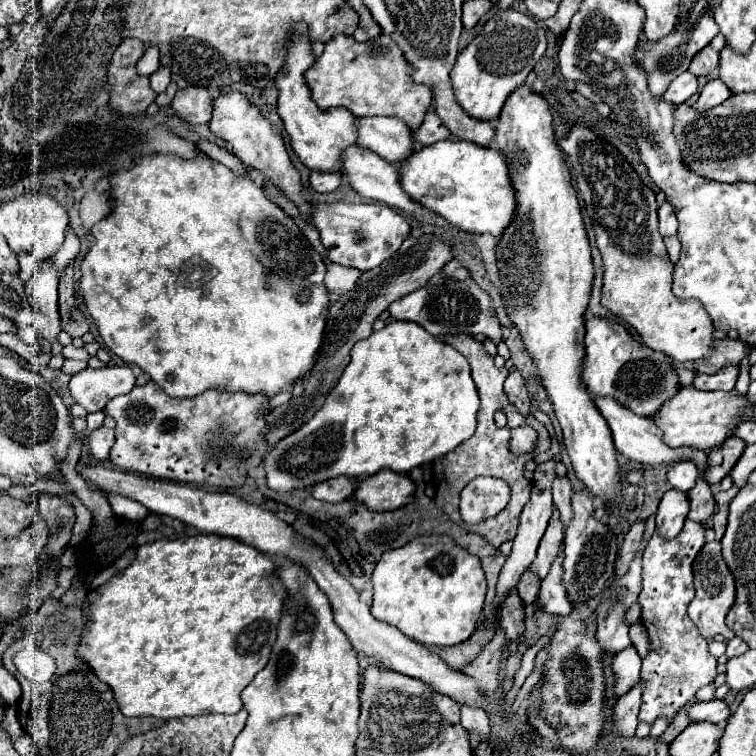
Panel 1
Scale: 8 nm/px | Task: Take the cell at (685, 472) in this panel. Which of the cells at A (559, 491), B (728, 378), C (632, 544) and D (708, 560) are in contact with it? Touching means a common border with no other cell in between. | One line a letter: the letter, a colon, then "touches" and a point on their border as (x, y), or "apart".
A: apart
B: apart
C: apart
D: apart

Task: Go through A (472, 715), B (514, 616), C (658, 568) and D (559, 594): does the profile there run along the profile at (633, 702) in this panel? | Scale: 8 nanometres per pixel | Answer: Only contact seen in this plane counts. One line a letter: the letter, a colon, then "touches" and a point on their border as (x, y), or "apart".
A: apart
B: apart
C: touches (640, 702)
D: apart

